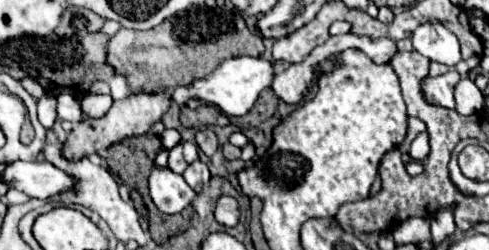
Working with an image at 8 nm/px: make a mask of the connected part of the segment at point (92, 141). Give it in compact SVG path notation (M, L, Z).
M130 93L126 99L114 101L110 111L104 117L100 117L100 119L84 117L82 121L74 123L70 135L64 143L64 155L68 159L80 159L80 157L96 153L100 149L108 149L108 145L118 143L124 137L142 135L152 127L152 123L162 119L162 115L170 109L170 105L172 105L172 99L158 95L158 93Z

